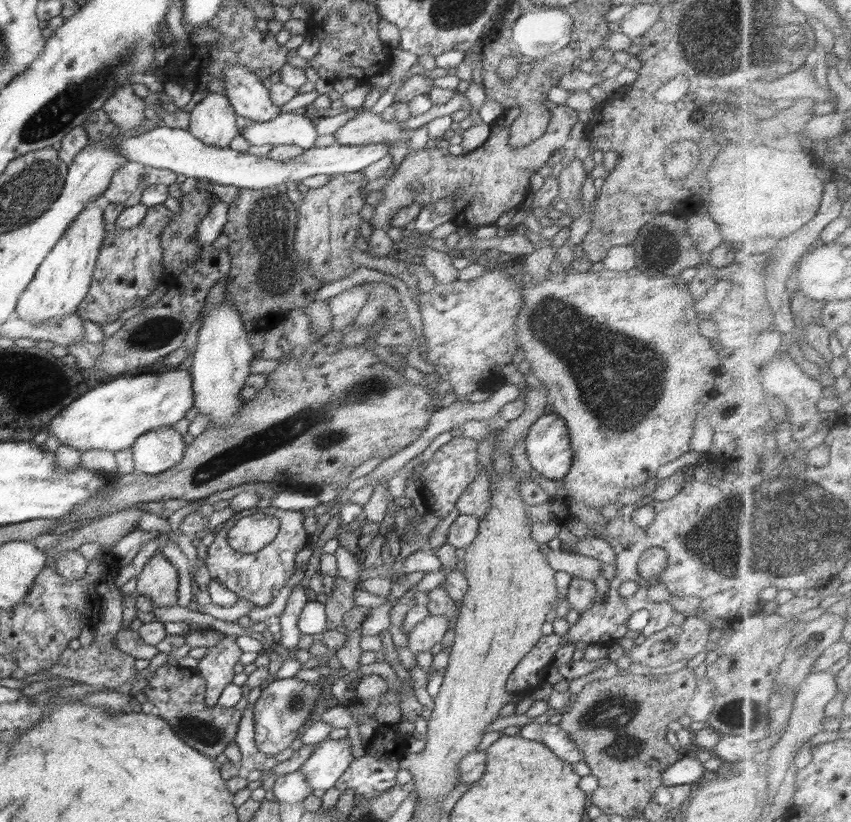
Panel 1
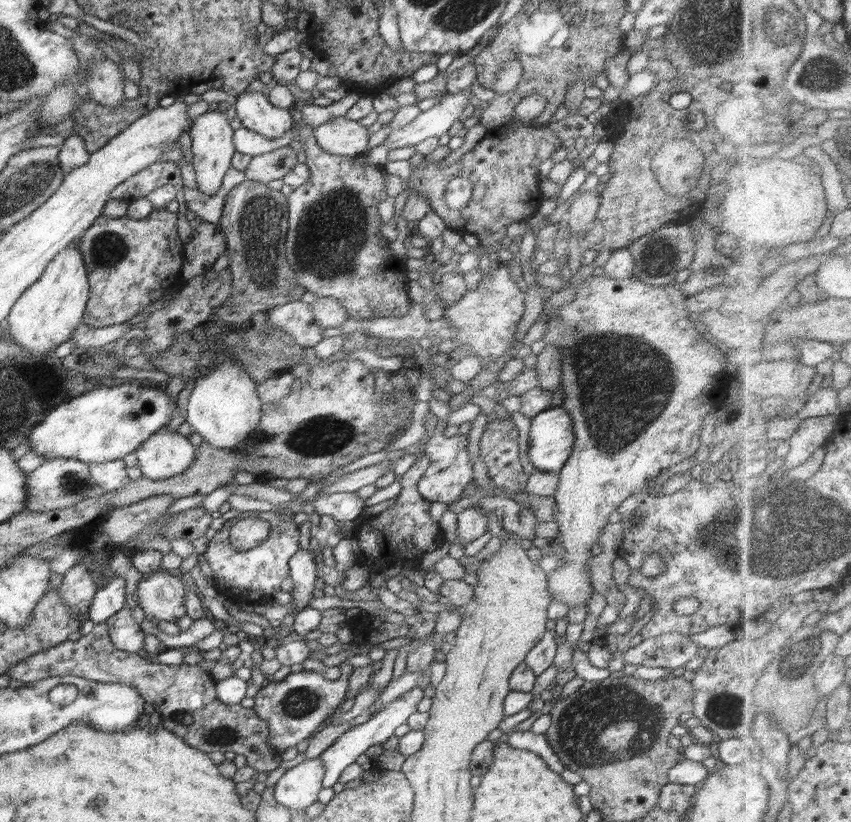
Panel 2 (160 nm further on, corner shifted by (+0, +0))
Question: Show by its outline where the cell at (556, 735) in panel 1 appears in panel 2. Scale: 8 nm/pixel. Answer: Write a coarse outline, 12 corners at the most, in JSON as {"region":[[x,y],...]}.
{"region":[[511,731],[508,745],[538,755],[550,771],[564,765],[550,748],[546,735]]}

